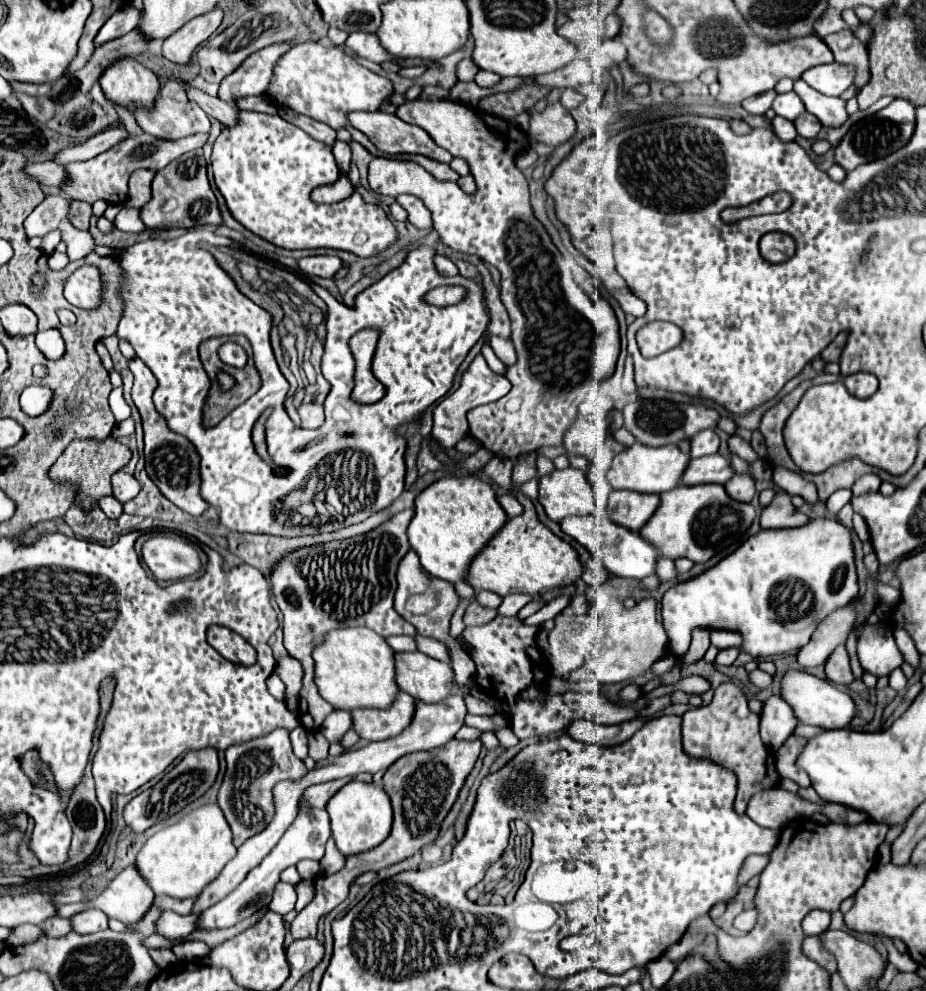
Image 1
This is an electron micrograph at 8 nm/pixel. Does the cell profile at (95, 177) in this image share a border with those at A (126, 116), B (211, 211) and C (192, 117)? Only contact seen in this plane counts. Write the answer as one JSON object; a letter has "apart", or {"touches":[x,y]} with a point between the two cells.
{"A":{"touches":[136,135]},"B":{"touches":[179,156]},"C":{"touches":[174,139]}}

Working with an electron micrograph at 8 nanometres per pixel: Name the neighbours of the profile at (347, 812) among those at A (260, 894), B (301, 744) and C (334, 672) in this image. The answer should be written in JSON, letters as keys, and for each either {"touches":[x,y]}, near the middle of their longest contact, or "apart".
{"A":{"touches":[329,822]},"B":"apart","C":"apart"}

